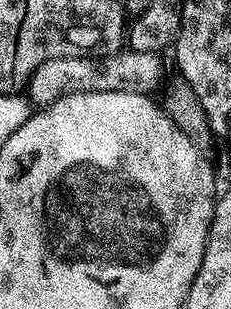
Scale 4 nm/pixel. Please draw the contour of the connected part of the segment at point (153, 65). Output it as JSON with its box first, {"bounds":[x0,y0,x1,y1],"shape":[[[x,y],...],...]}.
{"bounds":[28,47,162,107],"shape":[[[126,47],[112,55],[103,57],[61,57],[48,59],[36,67],[30,77],[28,96],[35,106],[45,107],[56,103],[61,97],[81,93],[103,93],[124,91],[125,93],[153,94],[162,81],[162,60],[156,53],[145,53]]]}

